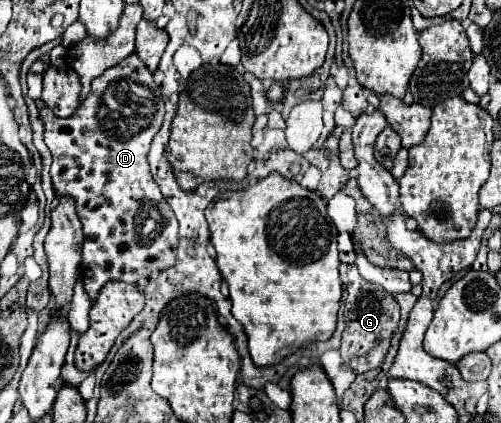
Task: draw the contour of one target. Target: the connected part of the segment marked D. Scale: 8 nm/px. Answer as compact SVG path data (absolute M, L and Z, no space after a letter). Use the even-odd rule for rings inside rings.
M131 53L125 57L119 65L103 71L103 75L95 77L91 83L91 91L87 99L83 101L81 109L75 111L73 117L55 117L51 109L41 111L41 119L45 123L45 143L53 155L51 165L51 177L53 177L53 189L55 193L71 195L77 203L77 215L83 223L83 257L81 257L81 275L85 279L85 291L91 299L97 297L103 283L111 279L119 279L125 283L139 283L141 279L147 279L155 275L161 269L167 269L175 265L177 255L177 219L163 199L159 185L151 177L149 163L147 163L147 151L151 145L153 135L159 131L163 123L165 107L161 89L157 89L153 81L153 73L143 67L143 61L139 55ZM145 201L153 201L159 205L159 225L155 225L155 231L159 233L141 233L143 223L139 221L139 211L145 205Z

